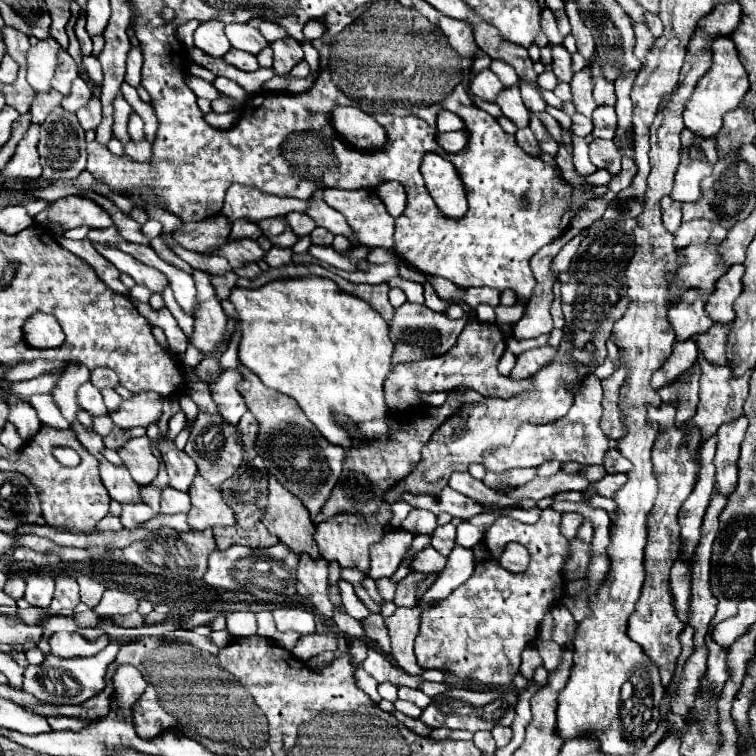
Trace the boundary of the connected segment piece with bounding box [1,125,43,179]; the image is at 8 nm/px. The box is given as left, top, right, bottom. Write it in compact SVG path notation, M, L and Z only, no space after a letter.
M31 125L25 137L21 139L21 143L17 145L13 159L7 163L1 175L13 177L13 179L39 179L43 173L43 167L39 163L37 143L39 143L39 125Z

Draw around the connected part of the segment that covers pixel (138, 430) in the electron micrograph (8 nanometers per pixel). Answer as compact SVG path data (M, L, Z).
M115 427L113 435L109 435L109 439L103 439L103 441L105 441L105 447L119 451L131 437L141 437L141 435L145 435L143 427L135 427L135 429L127 429L127 431Z

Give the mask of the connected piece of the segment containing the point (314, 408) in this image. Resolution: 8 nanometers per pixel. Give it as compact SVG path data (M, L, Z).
M299 277L299 279L283 279L283 281L273 281L267 283L259 289L241 289L235 287L231 291L231 303L237 309L237 315L241 319L241 343L239 343L239 361L241 365L249 367L267 387L277 389L279 393L285 393L289 397L293 397L299 407L303 409L303 413L307 415L307 419L319 429L319 433L327 439L333 441L335 445L341 445L343 449L351 447L359 447L363 443L373 443L375 437L381 435L389 435L389 409L385 403L385 379L393 369L391 363L391 355L393 355L393 341L389 337L389 325L385 323L385 319L381 315L377 315L377 311L373 307L369 307L369 303L365 303L363 299L343 293L339 291L339 287L331 281L331 279L323 279L323 277Z

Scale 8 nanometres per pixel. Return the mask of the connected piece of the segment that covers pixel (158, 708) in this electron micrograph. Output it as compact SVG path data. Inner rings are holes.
M153 681L149 683L145 695L137 701L133 721L141 739L153 739L161 731L177 727L177 715L169 715L169 711L165 711L165 703L161 703L161 695L157 693L157 687L153 687Z

